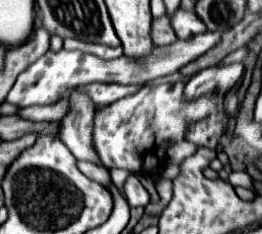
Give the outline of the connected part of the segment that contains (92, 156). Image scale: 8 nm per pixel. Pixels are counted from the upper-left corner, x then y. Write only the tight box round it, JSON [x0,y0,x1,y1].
[61,92,103,166]

